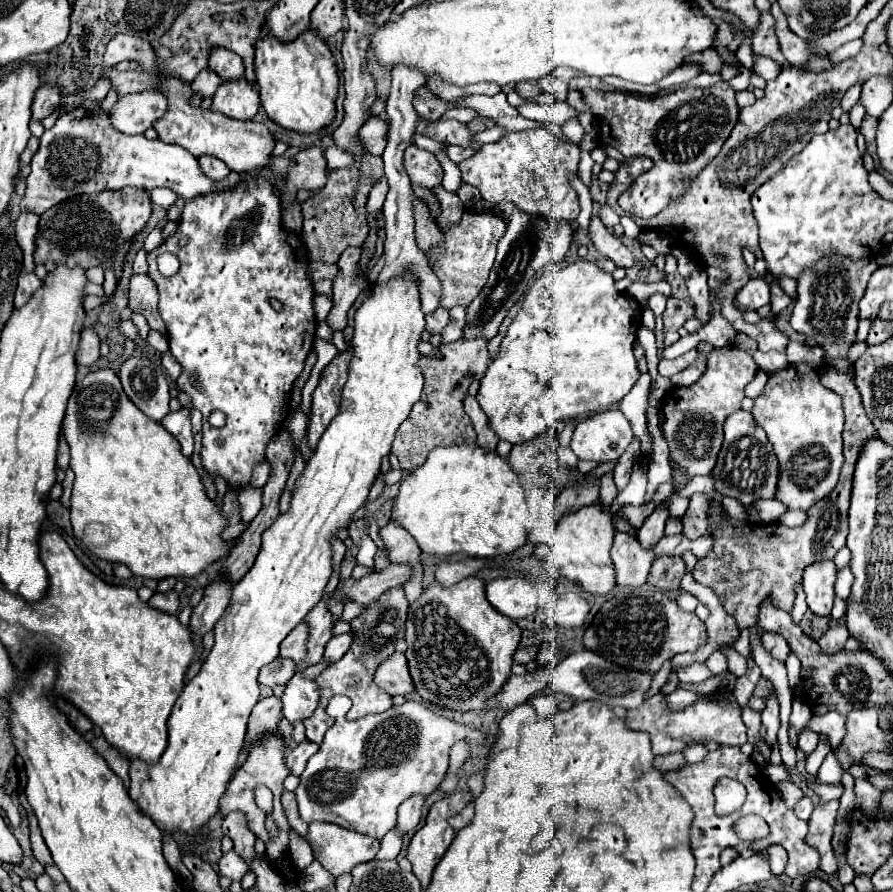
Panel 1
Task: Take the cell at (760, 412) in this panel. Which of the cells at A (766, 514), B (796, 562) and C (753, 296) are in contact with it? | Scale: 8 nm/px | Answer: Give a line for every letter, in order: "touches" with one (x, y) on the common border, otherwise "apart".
A: touches (781, 503)
B: touches (841, 437)
C: apart

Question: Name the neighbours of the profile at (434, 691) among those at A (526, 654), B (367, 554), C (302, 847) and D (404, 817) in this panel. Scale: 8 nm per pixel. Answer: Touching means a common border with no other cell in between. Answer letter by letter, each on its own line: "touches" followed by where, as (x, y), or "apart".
A: touches (514, 654)
B: apart
C: apart
D: apart

